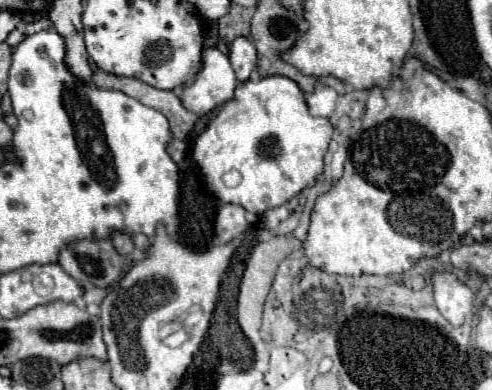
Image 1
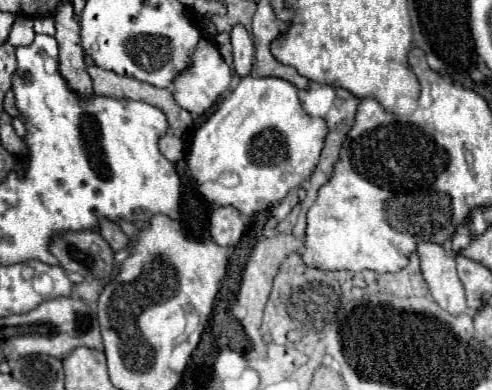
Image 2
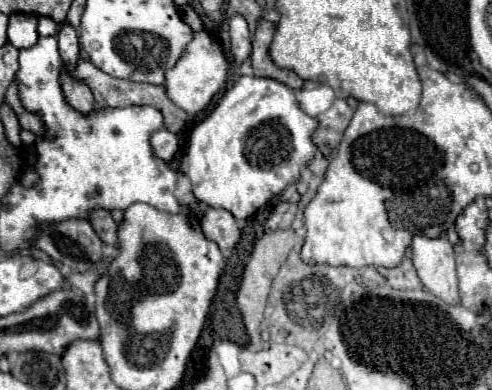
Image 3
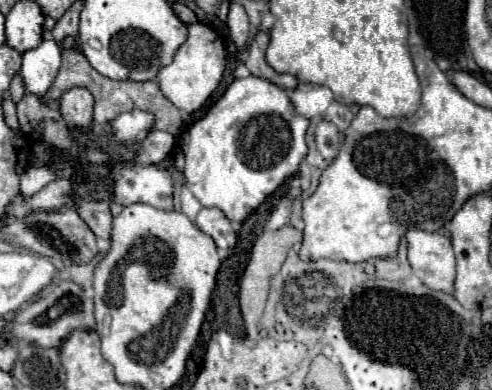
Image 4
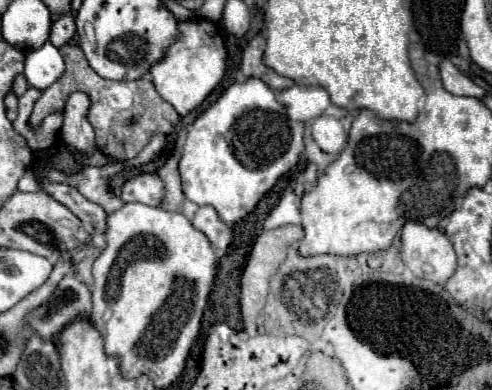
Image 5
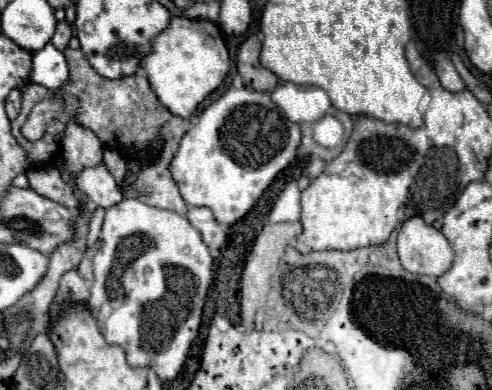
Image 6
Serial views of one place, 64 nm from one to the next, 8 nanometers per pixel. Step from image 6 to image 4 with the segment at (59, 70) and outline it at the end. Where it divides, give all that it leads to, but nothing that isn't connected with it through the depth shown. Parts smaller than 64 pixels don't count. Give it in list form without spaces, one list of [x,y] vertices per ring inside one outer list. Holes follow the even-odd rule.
[[[42,40],[38,48],[24,52],[20,76],[24,78],[26,92],[44,96],[50,84],[54,82],[60,64],[62,64],[60,46],[54,40]]]

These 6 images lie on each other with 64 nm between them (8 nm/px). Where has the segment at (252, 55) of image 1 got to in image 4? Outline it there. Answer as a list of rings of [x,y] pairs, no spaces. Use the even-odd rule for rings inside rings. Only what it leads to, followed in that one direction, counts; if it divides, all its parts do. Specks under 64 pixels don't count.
[[[230,2],[228,22],[226,24],[228,24],[230,38],[234,40],[234,44],[238,48],[244,48],[246,46],[246,40],[248,40],[248,30],[250,30],[250,24],[248,24],[248,16],[246,16],[244,6],[240,6],[238,2]]]

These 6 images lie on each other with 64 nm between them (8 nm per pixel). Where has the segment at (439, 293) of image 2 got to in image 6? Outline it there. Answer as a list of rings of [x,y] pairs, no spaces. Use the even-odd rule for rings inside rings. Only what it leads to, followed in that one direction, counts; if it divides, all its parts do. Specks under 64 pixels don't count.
[[[420,216],[402,222],[396,236],[396,248],[400,264],[414,274],[440,276],[450,268],[454,258],[444,234],[426,224]]]

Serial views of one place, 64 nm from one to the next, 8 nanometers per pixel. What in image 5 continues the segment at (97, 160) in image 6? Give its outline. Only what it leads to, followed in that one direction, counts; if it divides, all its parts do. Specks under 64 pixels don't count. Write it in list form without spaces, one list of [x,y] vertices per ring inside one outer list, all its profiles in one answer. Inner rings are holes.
[[[74,92],[64,108],[64,126],[62,140],[68,148],[74,148],[74,154],[92,154],[96,152],[94,130],[86,120],[88,112],[88,96],[82,92]]]

